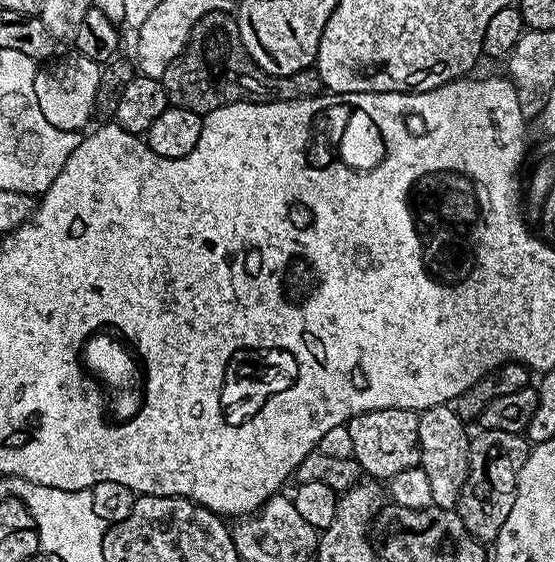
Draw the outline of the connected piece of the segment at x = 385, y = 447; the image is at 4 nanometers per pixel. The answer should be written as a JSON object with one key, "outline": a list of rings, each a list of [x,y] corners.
{"outline":[[[413,409],[370,410],[349,420],[347,426],[350,438],[354,441],[352,455],[360,463],[361,473],[377,481],[387,482],[394,474],[402,474],[402,470],[419,465],[418,415]]]}

